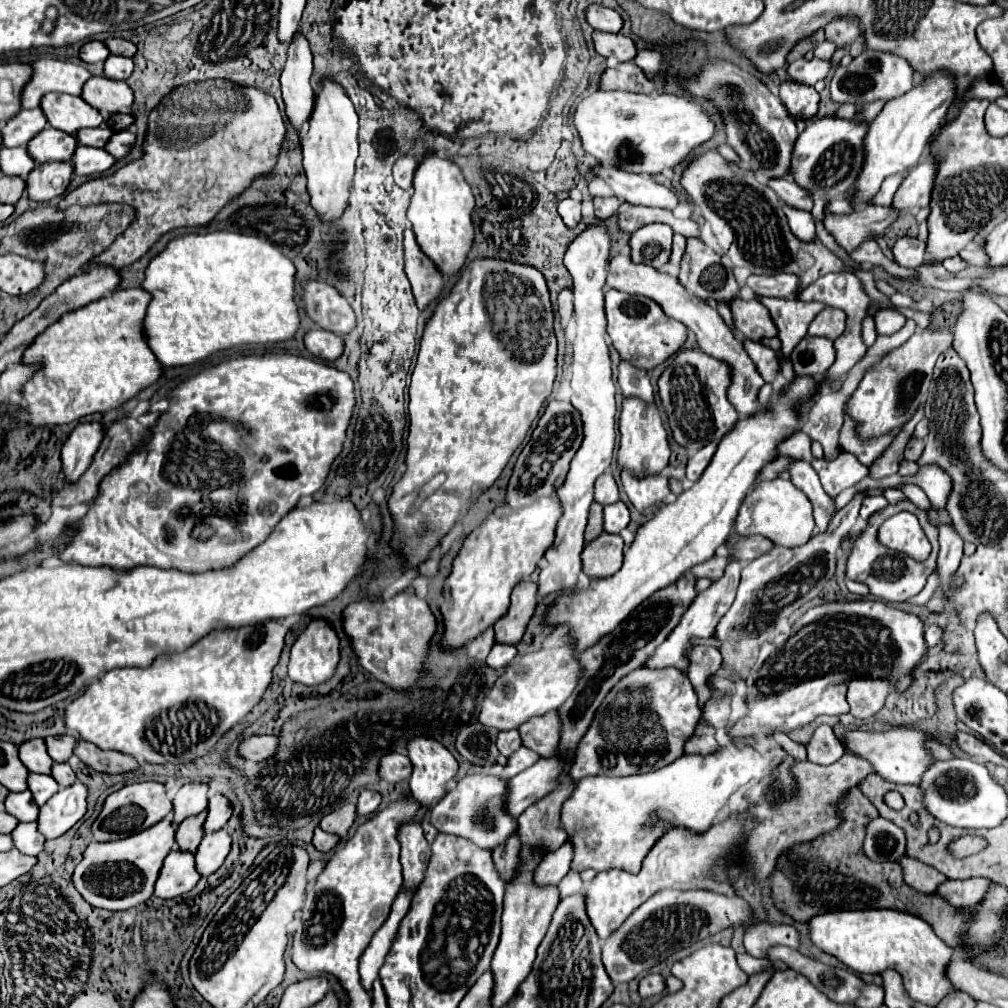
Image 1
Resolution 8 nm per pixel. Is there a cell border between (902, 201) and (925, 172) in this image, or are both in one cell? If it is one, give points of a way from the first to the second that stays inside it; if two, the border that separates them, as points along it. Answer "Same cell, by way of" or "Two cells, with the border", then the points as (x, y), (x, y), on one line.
Same cell, by way of (917, 188)

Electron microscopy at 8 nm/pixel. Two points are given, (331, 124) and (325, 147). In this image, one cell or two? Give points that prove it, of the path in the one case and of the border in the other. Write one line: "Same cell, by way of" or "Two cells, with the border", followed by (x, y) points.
Same cell, by way of (326, 136)

